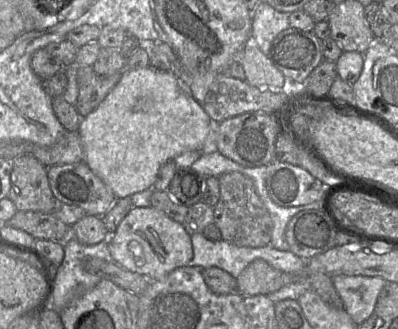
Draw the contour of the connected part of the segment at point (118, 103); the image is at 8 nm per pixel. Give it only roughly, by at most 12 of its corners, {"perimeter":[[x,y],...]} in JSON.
{"perimeter":[[125,68],[78,132],[120,199],[213,126],[173,72]]}

